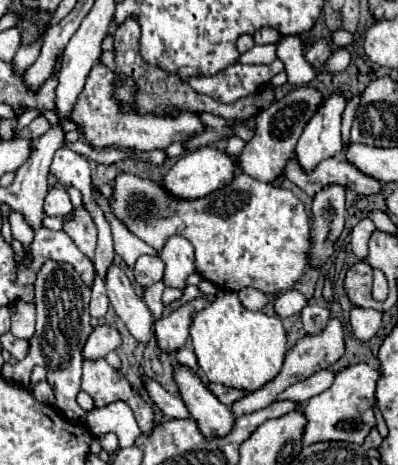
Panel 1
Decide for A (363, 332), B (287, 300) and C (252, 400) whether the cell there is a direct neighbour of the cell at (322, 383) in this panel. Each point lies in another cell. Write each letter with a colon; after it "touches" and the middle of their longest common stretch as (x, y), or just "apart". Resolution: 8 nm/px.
A: apart
B: apart
C: touches (299, 381)

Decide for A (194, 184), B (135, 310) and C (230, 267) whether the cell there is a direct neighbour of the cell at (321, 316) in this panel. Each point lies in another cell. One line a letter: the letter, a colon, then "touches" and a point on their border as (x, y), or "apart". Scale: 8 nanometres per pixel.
A: apart
B: apart
C: apart

